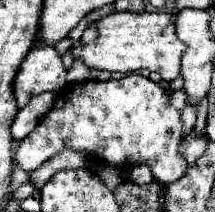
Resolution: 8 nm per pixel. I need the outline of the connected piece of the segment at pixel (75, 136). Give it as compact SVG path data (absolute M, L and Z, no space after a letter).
M126 75L124 79L118 81L84 81L84 83L74 83L62 89L56 97L54 107L44 115L44 119L36 125L36 129L24 137L16 149L16 163L24 171L34 171L38 169L46 159L54 157L62 149L70 147L76 151L82 151L86 155L96 155L116 167L124 165L136 165L136 163L148 163L152 167L152 175L156 181L162 181L164 185L178 181L186 173L186 161L182 159L178 151L178 143L182 141L182 121L180 121L180 111L176 111L170 105L168 95L164 89L154 83L148 77L142 75Z

